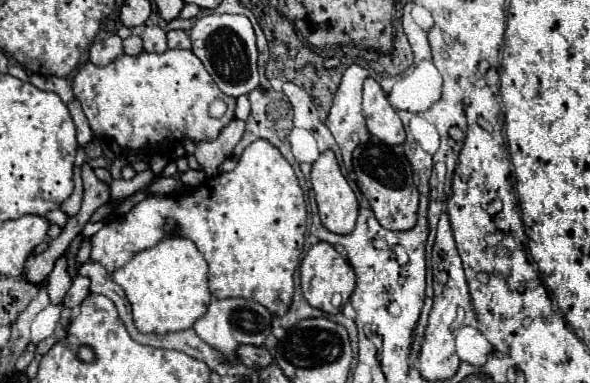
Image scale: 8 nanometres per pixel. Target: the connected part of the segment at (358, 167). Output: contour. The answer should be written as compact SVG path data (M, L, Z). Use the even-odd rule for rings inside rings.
M370 139L364 145L358 145L352 155L356 183L362 195L368 199L378 223L384 229L392 231L406 231L416 225L416 211L418 211L418 189L414 183L412 167L406 157L394 151L390 145Z

